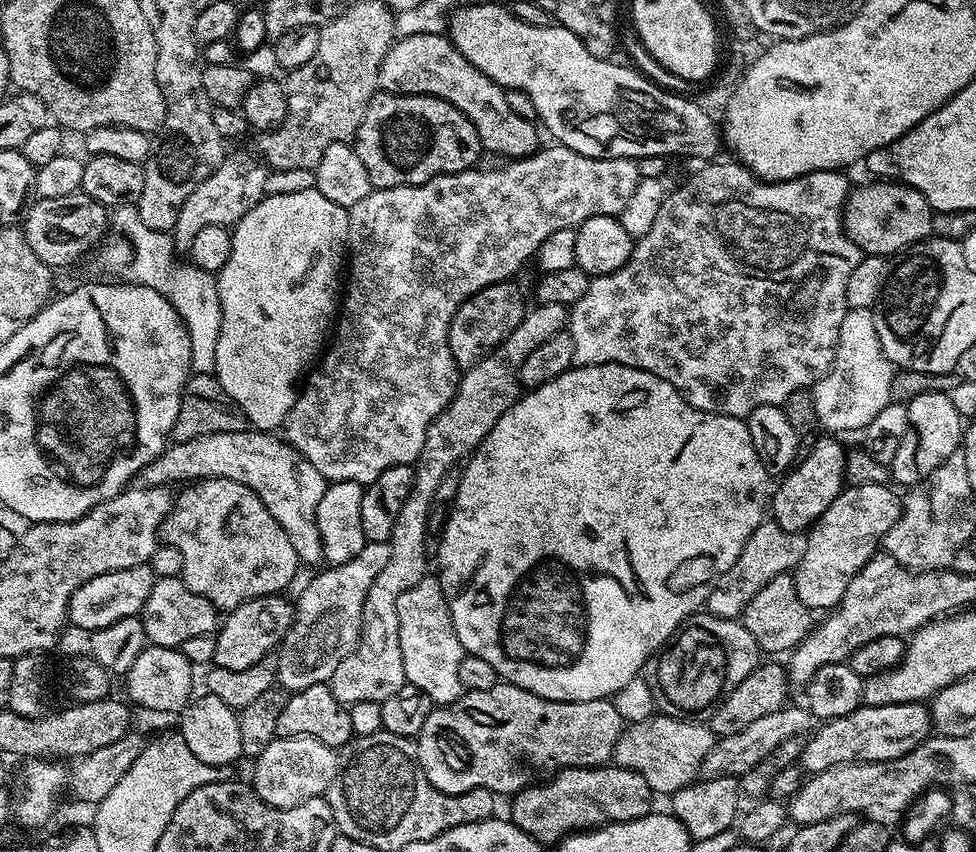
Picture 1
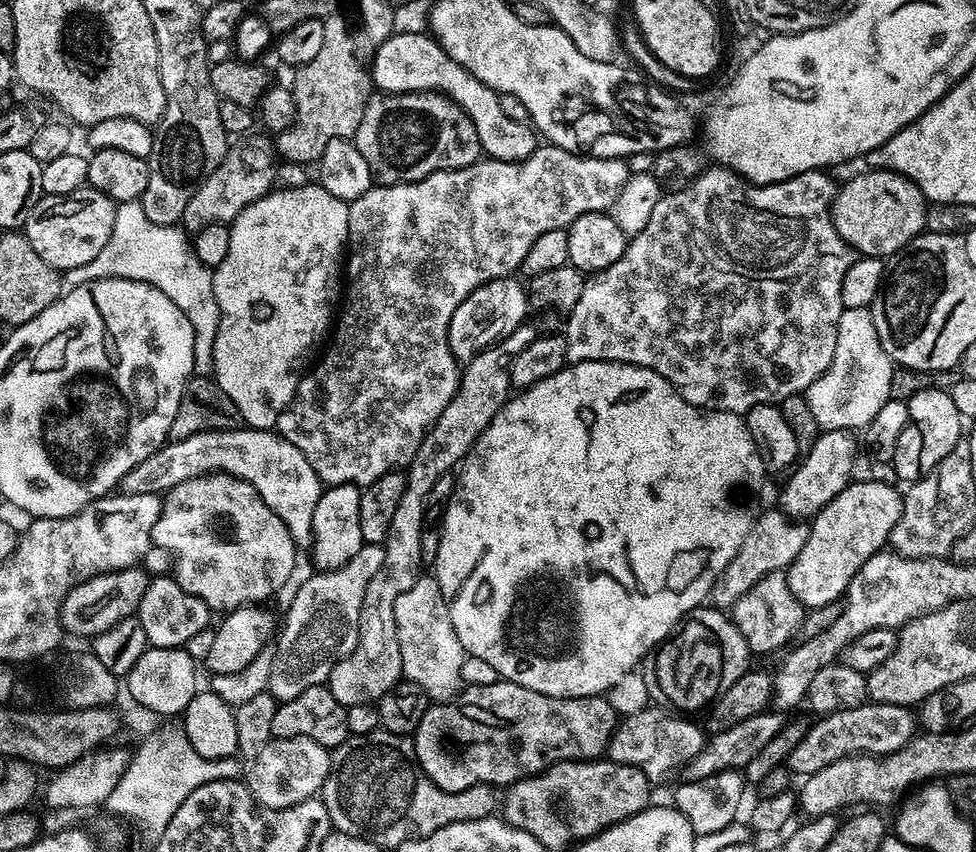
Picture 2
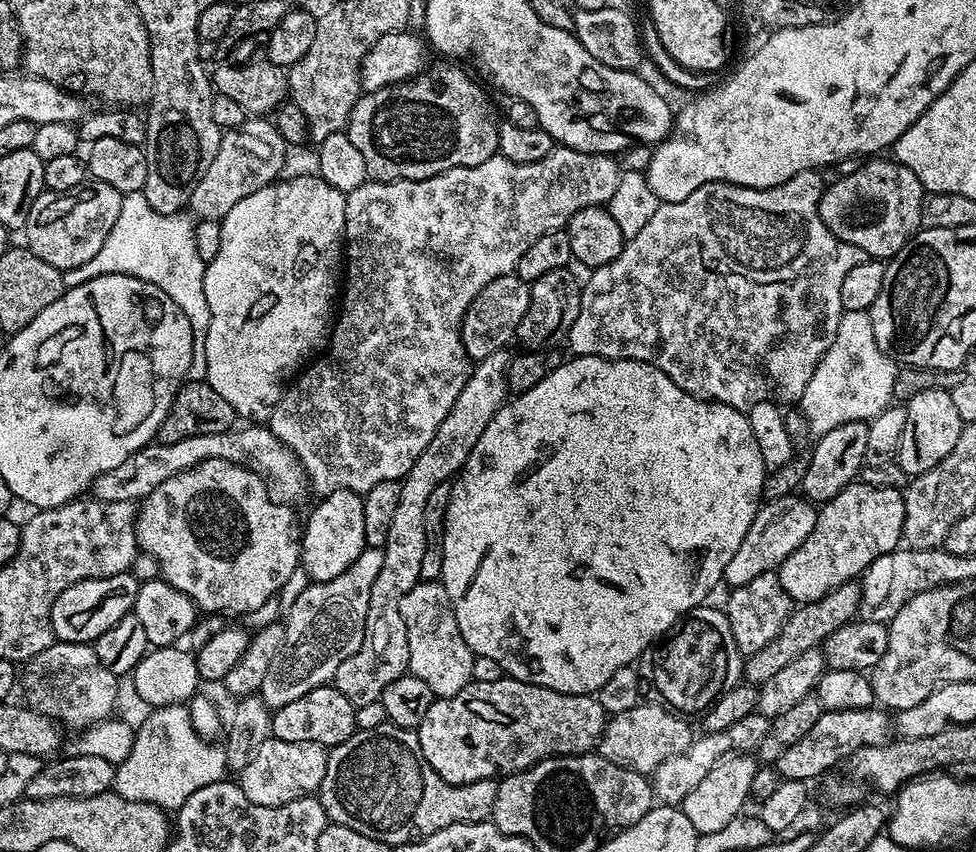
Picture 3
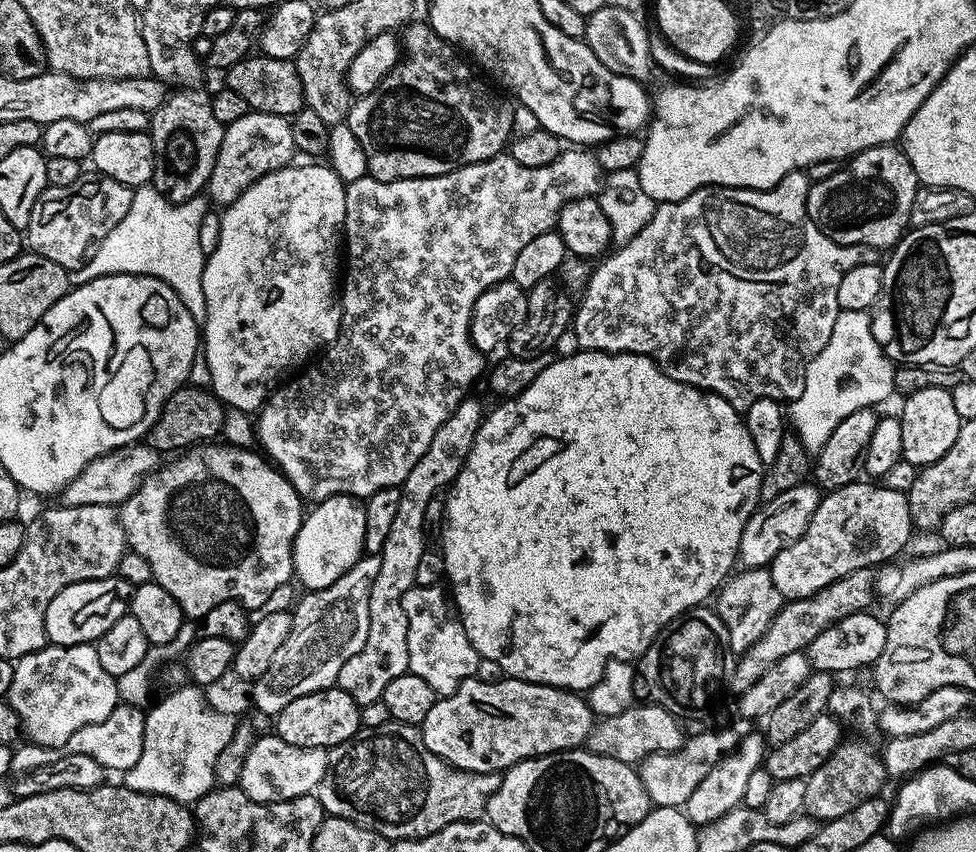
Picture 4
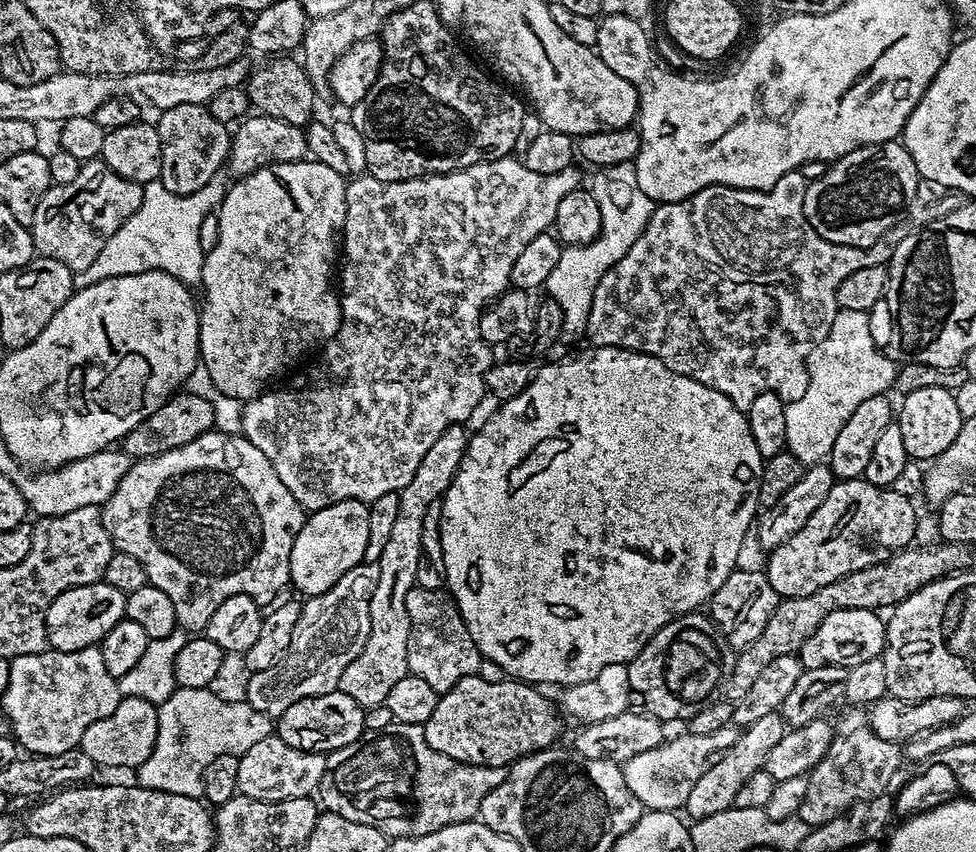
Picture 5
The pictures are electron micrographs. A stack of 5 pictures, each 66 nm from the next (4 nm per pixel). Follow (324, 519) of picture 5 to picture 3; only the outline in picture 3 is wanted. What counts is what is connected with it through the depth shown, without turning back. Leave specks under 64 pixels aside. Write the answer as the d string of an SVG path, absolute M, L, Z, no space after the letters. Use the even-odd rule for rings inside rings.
M338 490L323 497L320 505L308 516L308 525L303 525L300 541L300 564L312 582L326 582L338 578L362 554L366 547L362 530L362 506L364 498L361 493L350 490Z

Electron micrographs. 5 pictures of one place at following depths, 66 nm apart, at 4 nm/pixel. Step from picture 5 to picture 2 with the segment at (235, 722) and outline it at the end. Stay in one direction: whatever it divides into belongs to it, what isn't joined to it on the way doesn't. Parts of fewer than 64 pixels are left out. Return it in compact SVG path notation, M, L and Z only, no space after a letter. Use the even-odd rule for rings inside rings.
M161 726L145 735L131 753L122 778L118 778L118 786L114 786L114 794L110 794L106 805L107 811L118 812L122 816L130 816L152 834L159 834L174 818L178 806L190 798L190 794L198 786L215 780L231 780L236 768L236 760L211 760L204 758L194 750L183 727L167 728Z

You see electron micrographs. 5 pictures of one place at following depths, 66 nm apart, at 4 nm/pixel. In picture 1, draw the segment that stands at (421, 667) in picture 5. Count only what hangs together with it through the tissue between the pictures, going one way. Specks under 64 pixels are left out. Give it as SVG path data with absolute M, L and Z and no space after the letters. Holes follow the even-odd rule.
M426 574L418 586L398 594L398 642L402 646L405 681L426 693L433 705L452 704L464 695L462 682L458 682L458 665L466 653L454 630L445 585L435 575Z

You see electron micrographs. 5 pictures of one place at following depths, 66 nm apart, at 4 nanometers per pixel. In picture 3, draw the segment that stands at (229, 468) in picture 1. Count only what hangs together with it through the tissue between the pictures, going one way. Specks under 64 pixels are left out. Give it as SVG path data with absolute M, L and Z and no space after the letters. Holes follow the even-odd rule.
M240 426L222 434L198 434L194 438L182 438L182 442L147 444L142 450L130 454L122 466L103 472L93 482L90 492L102 502L140 502L158 490L166 478L174 478L174 474L182 474L184 470L190 470L207 460L234 462L258 473L268 486L270 498L279 504L297 506L310 496L310 485L304 467L268 426Z

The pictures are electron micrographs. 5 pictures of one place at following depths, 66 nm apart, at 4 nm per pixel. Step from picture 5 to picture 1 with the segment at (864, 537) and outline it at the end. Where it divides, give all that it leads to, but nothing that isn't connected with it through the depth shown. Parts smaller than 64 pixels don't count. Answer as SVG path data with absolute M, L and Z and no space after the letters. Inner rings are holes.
M853 484L845 487L811 525L807 533L806 554L802 554L802 562L798 562L794 569L798 598L802 598L808 608L835 608L858 570L862 570L862 566L877 555L884 535L900 517L902 507L901 497L896 497L890 489L888 484Z

